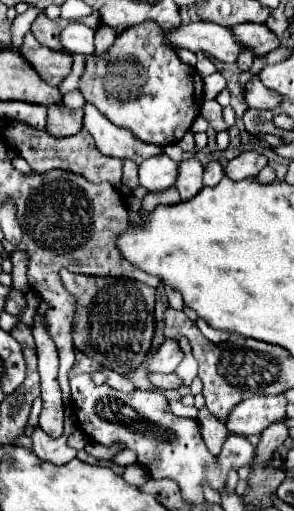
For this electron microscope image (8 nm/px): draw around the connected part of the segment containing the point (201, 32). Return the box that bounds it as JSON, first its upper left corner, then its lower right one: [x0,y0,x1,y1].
[163,20,243,62]

